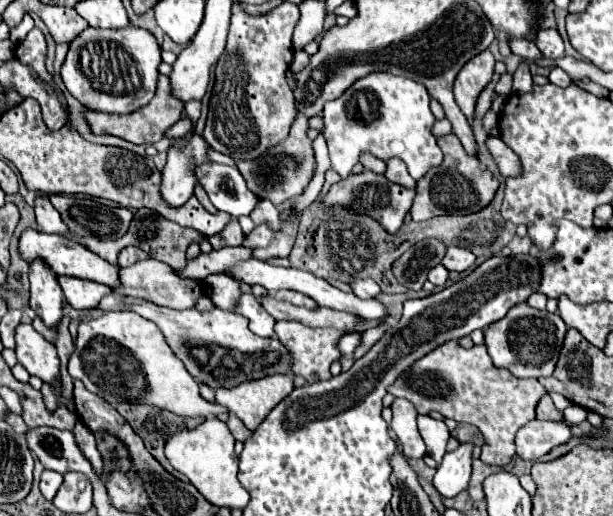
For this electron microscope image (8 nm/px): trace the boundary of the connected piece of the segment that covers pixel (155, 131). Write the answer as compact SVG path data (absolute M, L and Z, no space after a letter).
M160 74L156 94L146 106L142 106L130 114L104 114L104 112L86 110L84 120L88 122L92 134L110 134L110 136L118 136L122 140L128 140L132 144L146 144L148 146L148 144L158 142L162 138L164 130L168 130L172 124L176 124L180 120L182 110L184 110L184 104L176 102L172 98L172 94L168 94L168 78Z

